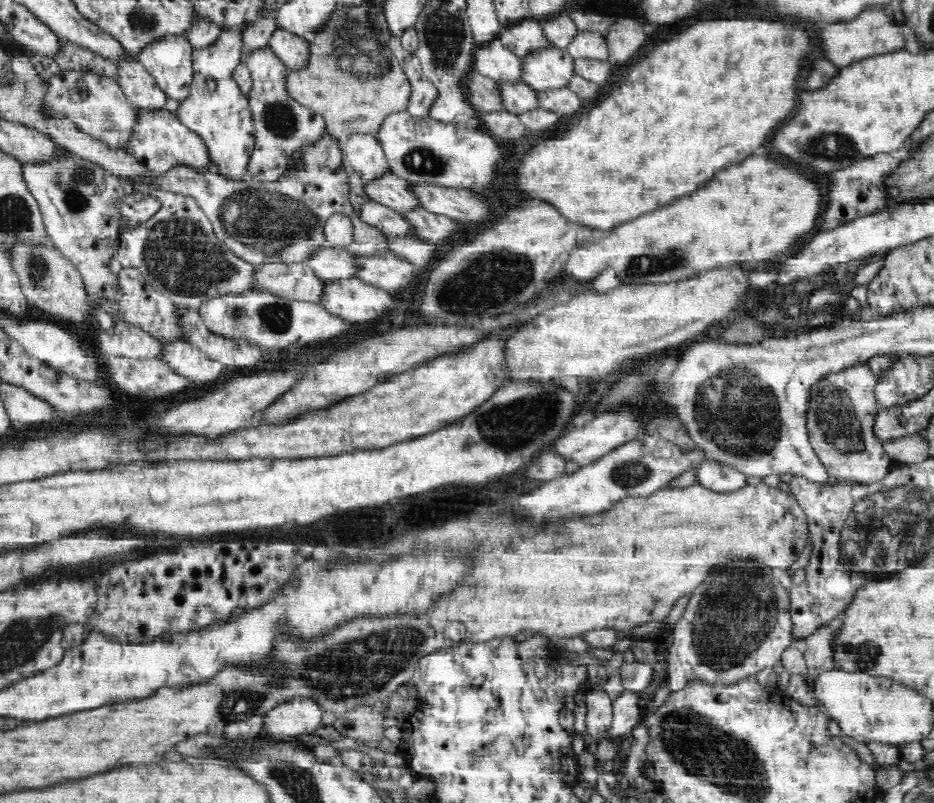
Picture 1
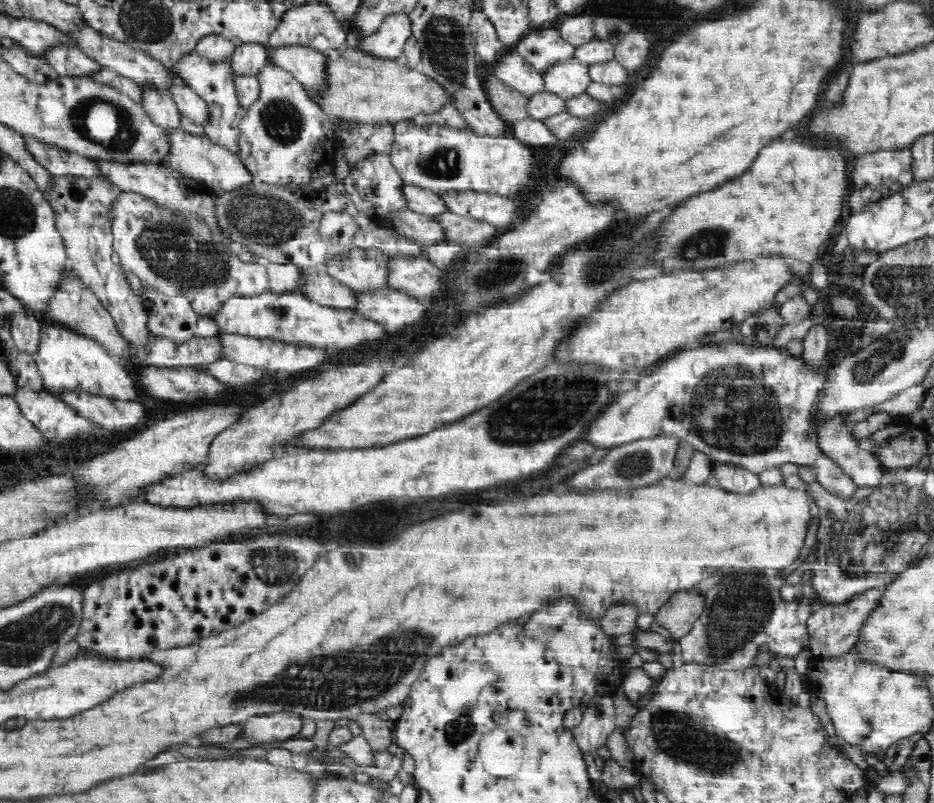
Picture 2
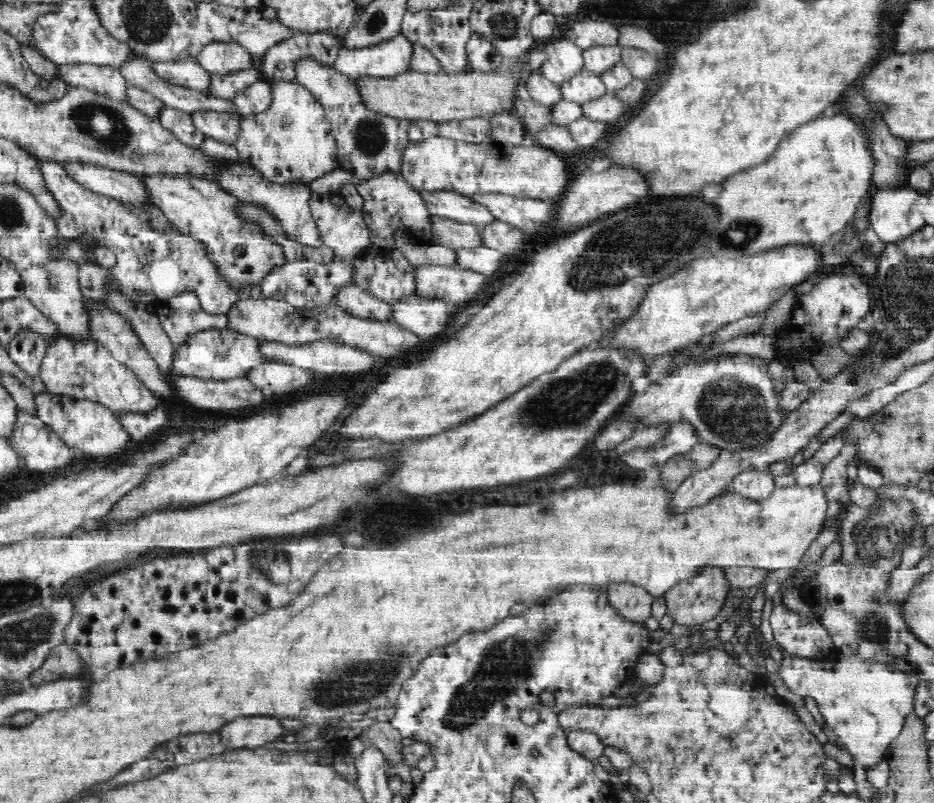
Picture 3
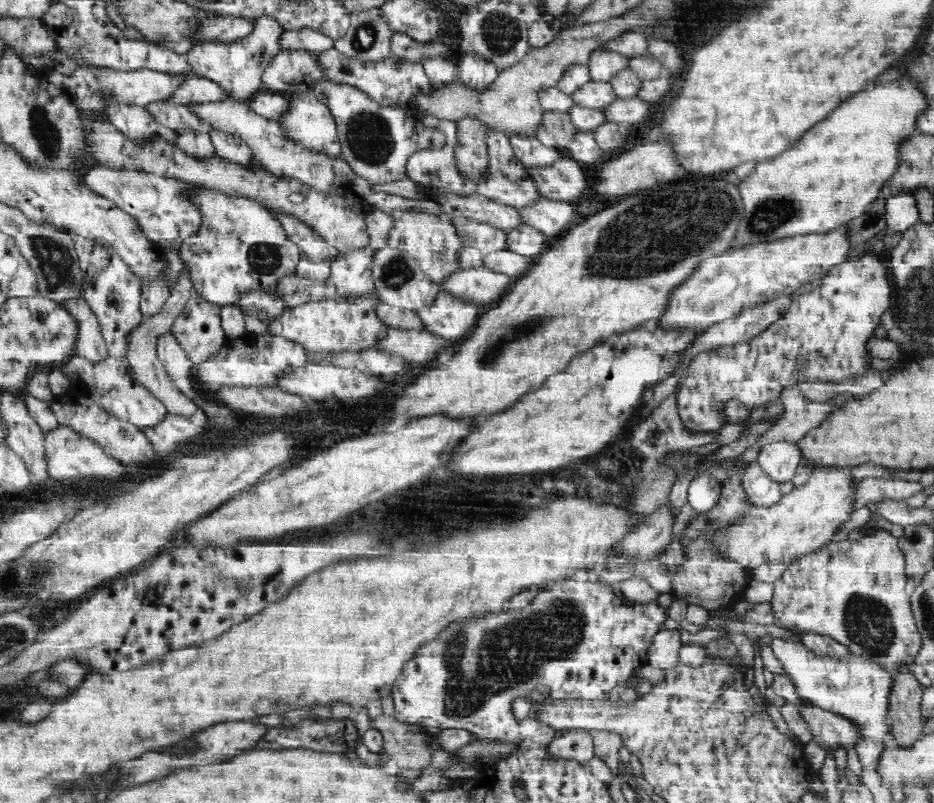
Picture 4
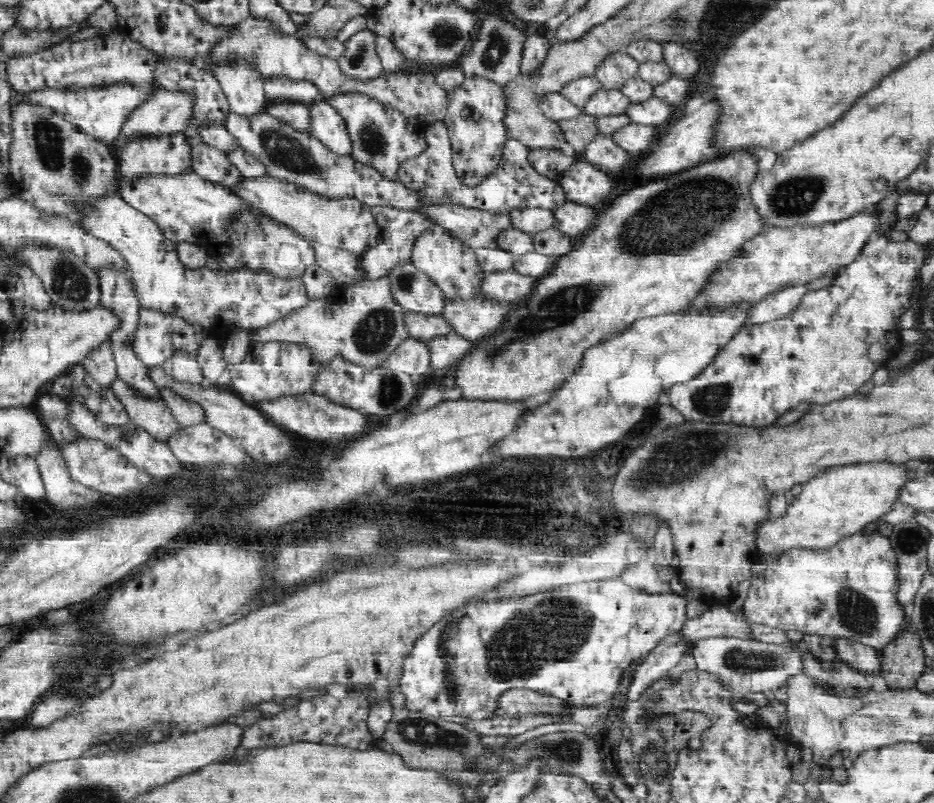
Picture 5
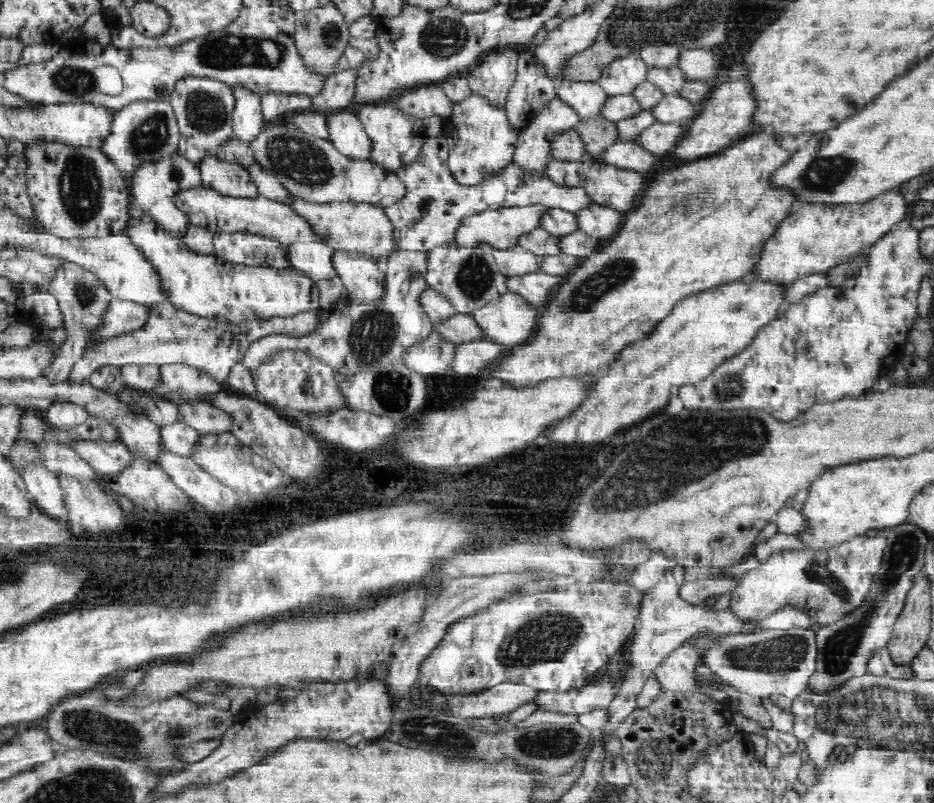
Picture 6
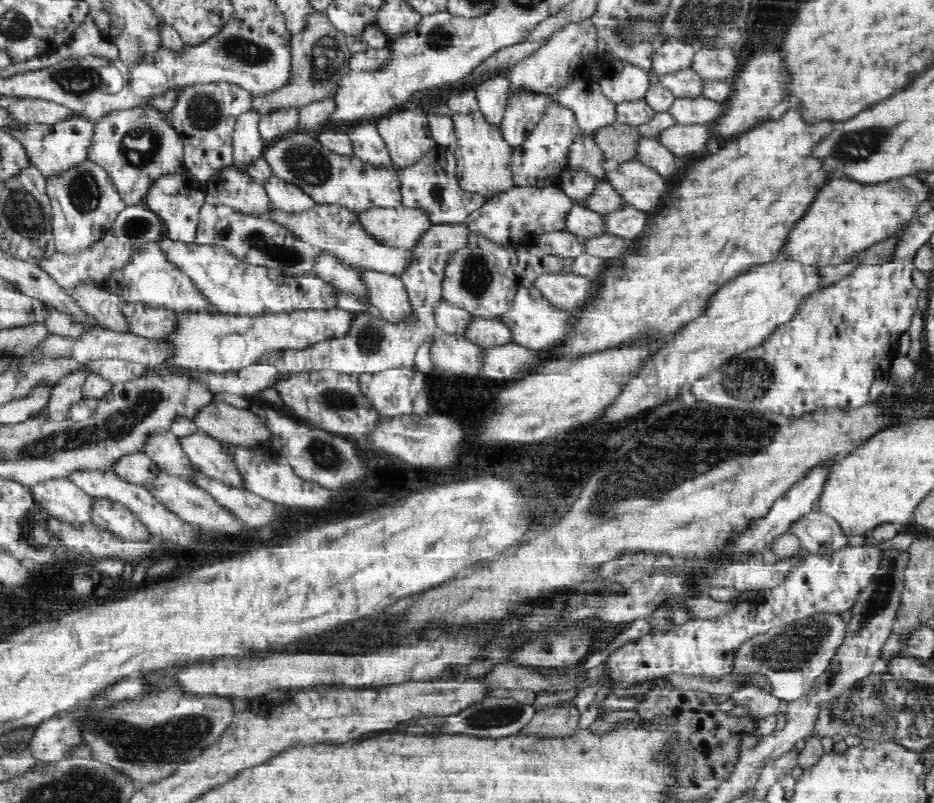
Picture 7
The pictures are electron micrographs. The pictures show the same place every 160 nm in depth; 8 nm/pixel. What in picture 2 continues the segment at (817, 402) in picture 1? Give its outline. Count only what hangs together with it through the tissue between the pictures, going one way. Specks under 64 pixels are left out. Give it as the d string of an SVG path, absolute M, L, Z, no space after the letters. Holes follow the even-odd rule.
M842 416L820 424L817 446L830 460L841 465L860 488L874 487L880 484L885 470L869 450L857 448L857 441L849 434L850 427Z

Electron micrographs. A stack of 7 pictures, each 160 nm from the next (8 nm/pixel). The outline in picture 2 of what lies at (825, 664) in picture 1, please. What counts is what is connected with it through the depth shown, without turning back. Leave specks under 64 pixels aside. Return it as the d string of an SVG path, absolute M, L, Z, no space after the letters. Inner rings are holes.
M886 586L870 588L866 592L856 594L854 598L844 604L821 604L807 621L810 631L810 651L814 656L827 659L828 656L840 656L854 651L854 646L859 642L860 632L867 624L868 618L880 607L885 594Z

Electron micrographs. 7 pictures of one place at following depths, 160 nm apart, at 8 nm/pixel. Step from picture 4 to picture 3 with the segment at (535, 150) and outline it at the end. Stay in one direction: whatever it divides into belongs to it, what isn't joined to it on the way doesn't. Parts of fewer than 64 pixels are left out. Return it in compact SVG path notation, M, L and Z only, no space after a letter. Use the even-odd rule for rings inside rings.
M518 114L499 115L490 120L494 137L498 143L514 147L522 147L525 144L536 145L534 139L526 136L528 130Z

